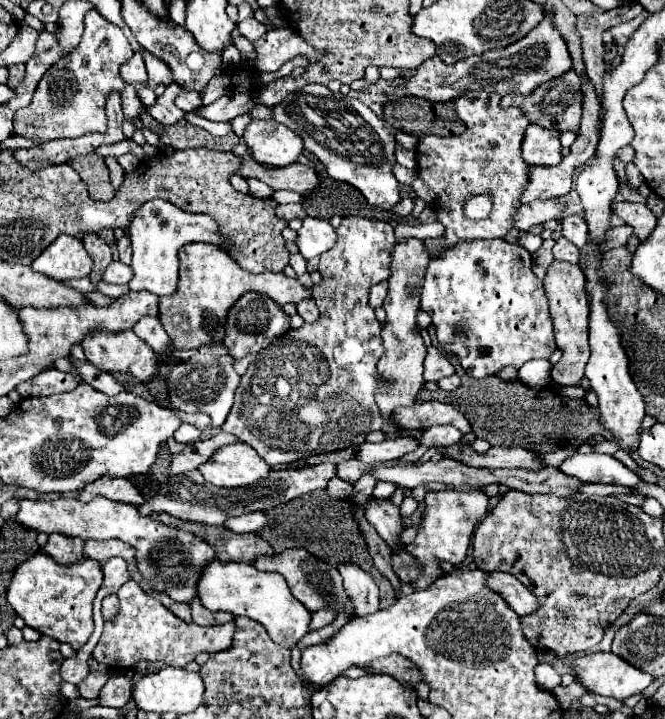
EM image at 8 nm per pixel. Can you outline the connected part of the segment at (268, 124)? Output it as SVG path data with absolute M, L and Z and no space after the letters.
M251 119L243 131L243 141L257 163L285 167L303 153L301 137L275 119Z

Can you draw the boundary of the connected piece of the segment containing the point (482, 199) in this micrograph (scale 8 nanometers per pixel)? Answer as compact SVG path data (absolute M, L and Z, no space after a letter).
M477 195L467 201L465 205L465 215L469 219L487 219L491 211L491 199L487 195Z

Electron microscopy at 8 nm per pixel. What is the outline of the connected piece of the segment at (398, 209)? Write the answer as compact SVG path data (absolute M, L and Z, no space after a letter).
M401 197L401 203L395 205L391 211L399 217L407 217L413 211L413 207L415 207L415 201L411 197Z

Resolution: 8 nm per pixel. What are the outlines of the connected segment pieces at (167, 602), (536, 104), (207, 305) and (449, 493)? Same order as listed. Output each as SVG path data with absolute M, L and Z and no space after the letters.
M164 592L158 593L157 599L163 603L169 611L173 611L179 619L191 621L191 609L189 609L189 603L177 603L177 601L173 601L173 599Z
M571 69L567 73L563 73L561 77L555 77L547 83L541 83L533 93L529 95L517 95L517 93L509 93L501 99L501 107L519 107L525 117L529 119L529 123L541 125L545 129L555 129L559 133L563 131L573 131L579 133L579 123L581 123L581 79L579 75Z
M187 243L179 249L179 283L177 291L171 297L161 297L159 299L159 319L165 331L169 333L173 345L177 349L197 349L201 345L211 345L211 343L221 343L223 339L223 323L227 309L237 301L247 291L259 291L267 297L271 297L277 305L285 303L299 303L303 299L311 299L313 291L309 287L303 287L297 279L289 279L283 273L265 273L265 275L253 275L245 271L225 249L211 245L211 243Z
M441 489L441 491L429 491L425 495L425 515L421 519L419 531L405 547L409 555L413 555L419 565L423 567L421 575L413 581L413 589L421 591L429 587L435 579L441 577L441 563L447 561L451 565L459 565L467 557L467 547L471 543L471 533L479 525L479 521L487 513L487 501L489 497L483 491L455 491L455 489Z

